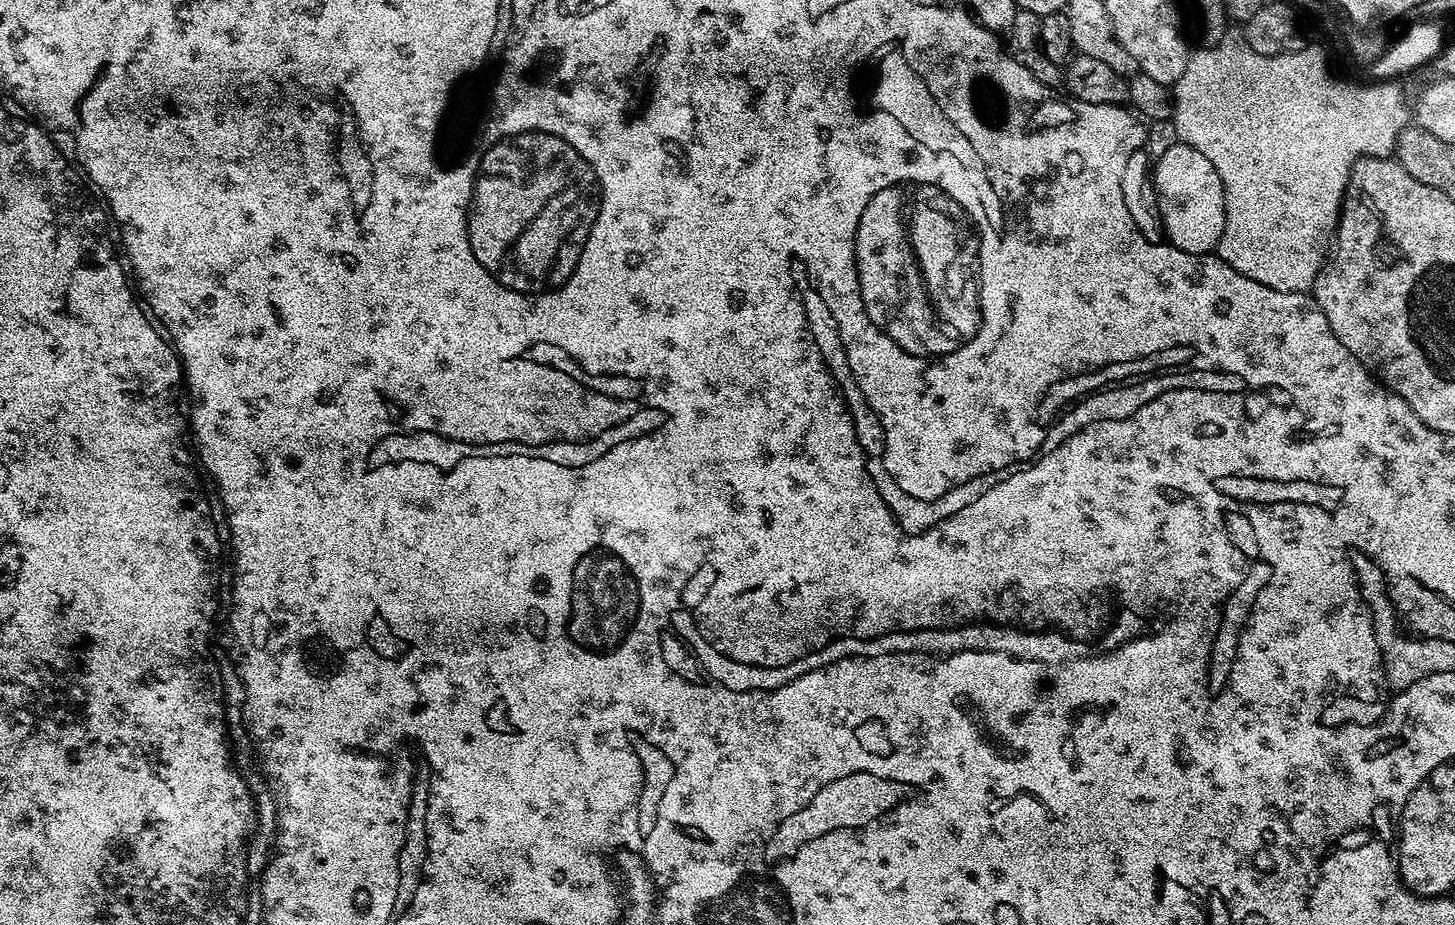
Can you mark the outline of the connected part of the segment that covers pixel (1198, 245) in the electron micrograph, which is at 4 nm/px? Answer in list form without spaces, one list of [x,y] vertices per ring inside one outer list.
[[[1179,142],[1157,157],[1155,164],[1154,186],[1165,239],[1187,253],[1215,251],[1225,230],[1225,192],[1217,170],[1198,150]]]

